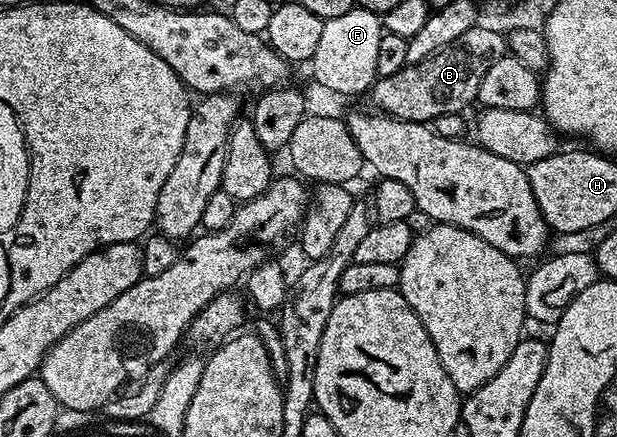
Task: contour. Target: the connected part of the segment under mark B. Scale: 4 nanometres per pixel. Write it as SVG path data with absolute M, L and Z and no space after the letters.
M474 27L425 61L405 66L384 79L376 78L369 92L370 106L376 112L410 123L430 124L431 119L442 115L455 115L478 100L485 69L490 69L493 61L501 61L508 51L508 40L503 33Z

